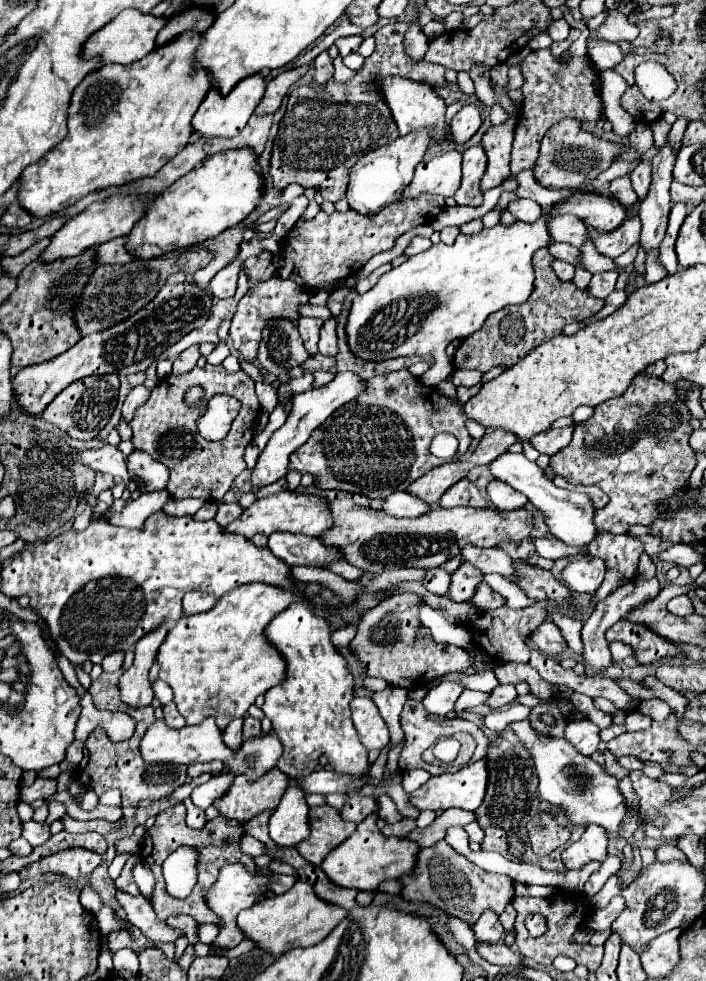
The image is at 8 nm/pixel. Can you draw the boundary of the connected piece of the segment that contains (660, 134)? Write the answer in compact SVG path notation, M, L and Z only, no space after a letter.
M658 119L654 125L652 125L652 133L654 133L654 145L656 147L662 147L666 141L666 135L670 131L670 125L664 121L664 119Z

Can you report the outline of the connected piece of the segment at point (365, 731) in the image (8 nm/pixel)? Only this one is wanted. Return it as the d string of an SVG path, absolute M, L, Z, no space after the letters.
M370 697L352 699L352 721L366 749L384 749L390 743L390 733Z

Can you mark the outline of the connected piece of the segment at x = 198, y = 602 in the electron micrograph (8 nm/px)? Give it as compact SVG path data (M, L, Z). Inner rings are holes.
M190 591L184 595L182 603L184 603L184 615L188 617L188 615L210 611L218 603L218 597L208 595L208 593L200 593L200 591Z

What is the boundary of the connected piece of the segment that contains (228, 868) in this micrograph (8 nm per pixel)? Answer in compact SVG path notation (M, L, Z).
M224 865L224 867L220 869L220 875L218 875L216 883L214 883L212 889L208 889L208 893L206 893L208 907L220 917L220 921L218 921L220 933L218 933L218 937L214 939L212 945L214 945L216 949L232 949L232 947L236 947L236 945L244 939L242 931L236 927L236 917L238 917L238 913L240 913L242 909L246 909L246 907L252 907L260 897L268 897L268 895L270 895L270 891L268 891L268 879L262 877L258 871L256 871L254 875L250 875L244 865Z

